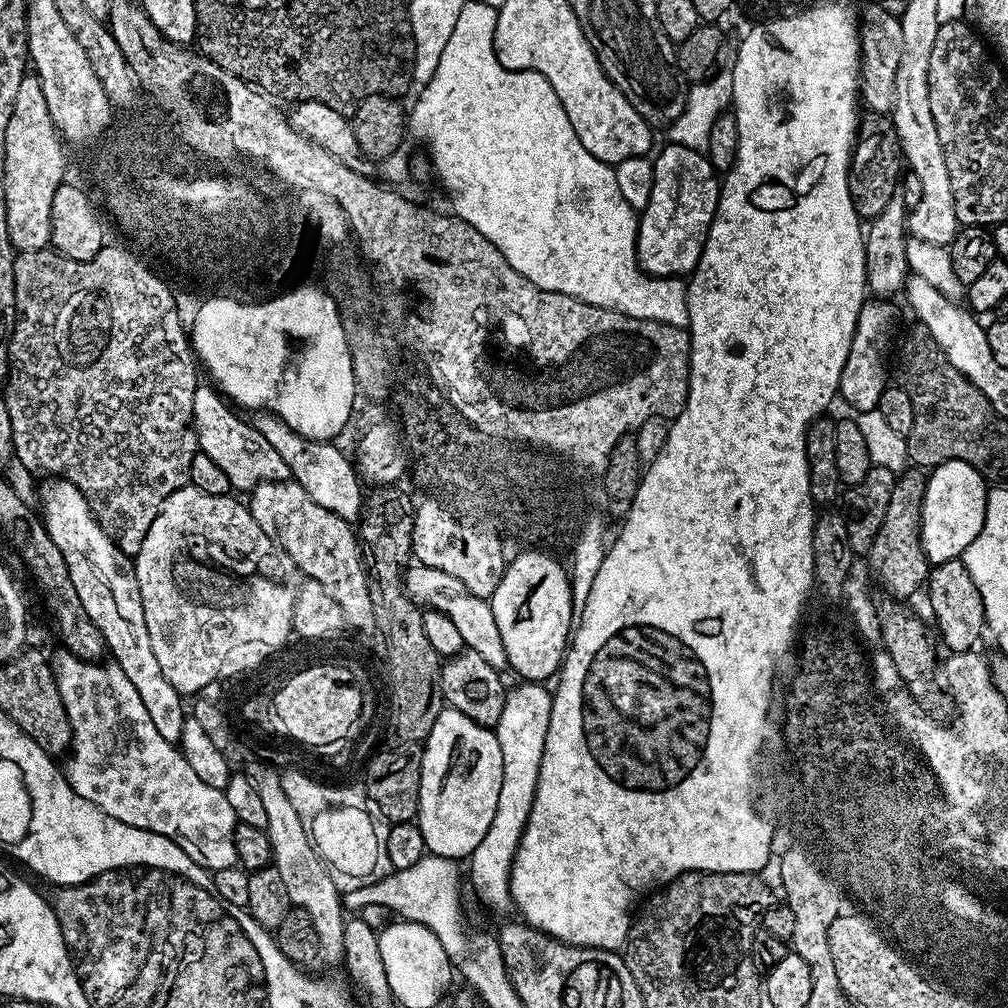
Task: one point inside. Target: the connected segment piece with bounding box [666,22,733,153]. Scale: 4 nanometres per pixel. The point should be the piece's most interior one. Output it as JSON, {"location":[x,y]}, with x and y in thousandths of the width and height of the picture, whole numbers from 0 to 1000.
{"location":[693,56]}

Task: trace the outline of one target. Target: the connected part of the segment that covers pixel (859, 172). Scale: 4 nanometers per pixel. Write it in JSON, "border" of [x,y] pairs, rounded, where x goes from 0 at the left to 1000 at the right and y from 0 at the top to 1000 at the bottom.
{"border":[[[858,110],[851,119],[849,141],[845,145],[845,161],[841,165],[841,184],[847,208],[858,219],[865,219],[868,214],[875,212],[875,208],[879,208],[879,203],[883,201],[883,196],[887,196],[894,179],[893,138],[884,118],[872,111]]]}

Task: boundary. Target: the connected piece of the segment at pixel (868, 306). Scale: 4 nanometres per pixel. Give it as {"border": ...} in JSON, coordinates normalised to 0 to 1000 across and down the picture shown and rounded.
{"border":[[[865,296],[853,306],[847,335],[844,337],[843,351],[832,373],[832,392],[848,406],[850,410],[865,408],[873,401],[875,387],[881,383],[879,377],[879,347],[881,330],[887,323],[891,312],[890,306],[879,296]]]}

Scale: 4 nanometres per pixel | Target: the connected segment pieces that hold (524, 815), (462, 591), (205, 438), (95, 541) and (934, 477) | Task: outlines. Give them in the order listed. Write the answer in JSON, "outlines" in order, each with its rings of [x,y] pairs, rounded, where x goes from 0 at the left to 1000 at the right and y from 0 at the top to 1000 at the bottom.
{"outlines":[[[[516,677],[513,683],[500,691],[498,712],[490,723],[494,740],[498,740],[498,784],[494,784],[494,804],[490,804],[490,815],[482,823],[482,831],[474,835],[468,844],[468,881],[476,893],[488,905],[500,905],[506,901],[504,875],[508,868],[508,852],[520,826],[522,815],[530,796],[532,778],[536,775],[538,748],[542,736],[542,724],[546,720],[546,704],[549,688],[539,678]]],[[[410,559],[402,566],[401,584],[405,586],[406,591],[414,599],[424,601],[430,607],[442,609],[442,613],[446,613],[446,617],[450,617],[450,621],[454,621],[454,625],[460,634],[460,642],[463,646],[469,647],[470,649],[478,649],[480,656],[486,657],[486,661],[490,661],[494,665],[504,663],[502,641],[498,641],[498,629],[494,629],[494,617],[490,617],[490,605],[485,596],[474,593],[466,585],[462,585],[462,581],[458,581],[458,577],[454,577],[454,573],[450,573],[447,569],[441,569],[440,566],[435,565],[431,562],[423,562],[422,560],[415,559]]],[[[195,380],[192,389],[192,411],[190,416],[194,426],[194,439],[197,447],[203,448],[208,454],[212,454],[212,458],[223,467],[224,474],[228,474],[231,485],[243,484],[243,486],[249,486],[266,476],[285,477],[287,475],[286,463],[284,458],[280,458],[276,446],[272,446],[272,442],[268,442],[268,438],[264,438],[264,435],[260,435],[260,431],[256,431],[256,427],[251,421],[245,416],[241,417],[237,411],[239,412],[209,380]]],[[[44,474],[39,477],[38,483],[44,525],[50,530],[54,542],[62,546],[62,554],[65,554],[69,577],[73,577],[73,585],[77,585],[77,593],[81,593],[81,601],[85,601],[85,609],[89,609],[93,621],[101,625],[109,651],[111,647],[110,654],[121,661],[125,673],[129,673],[133,685],[137,685],[141,697],[145,699],[145,708],[149,708],[149,716],[153,716],[157,728],[161,728],[165,736],[178,739],[185,713],[185,698],[183,702],[179,695],[182,694],[180,687],[165,677],[161,661],[157,661],[157,653],[153,653],[153,641],[149,641],[149,629],[145,629],[141,589],[137,585],[132,553],[126,552],[104,530],[77,482],[63,474]]],[[[942,455],[924,465],[913,510],[913,541],[924,561],[951,555],[961,544],[977,520],[981,487],[979,476],[960,458]]]]}

